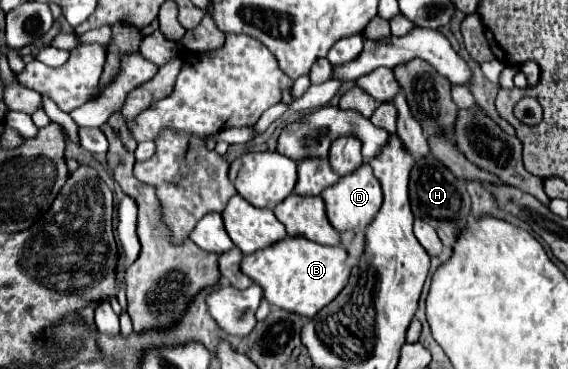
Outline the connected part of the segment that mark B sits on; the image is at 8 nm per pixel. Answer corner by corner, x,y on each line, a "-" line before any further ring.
284,237
276,245
244,255
240,269
262,287
270,305
306,317
314,317
322,307
326,307
342,291
350,275
348,253
344,247
328,247
304,237

